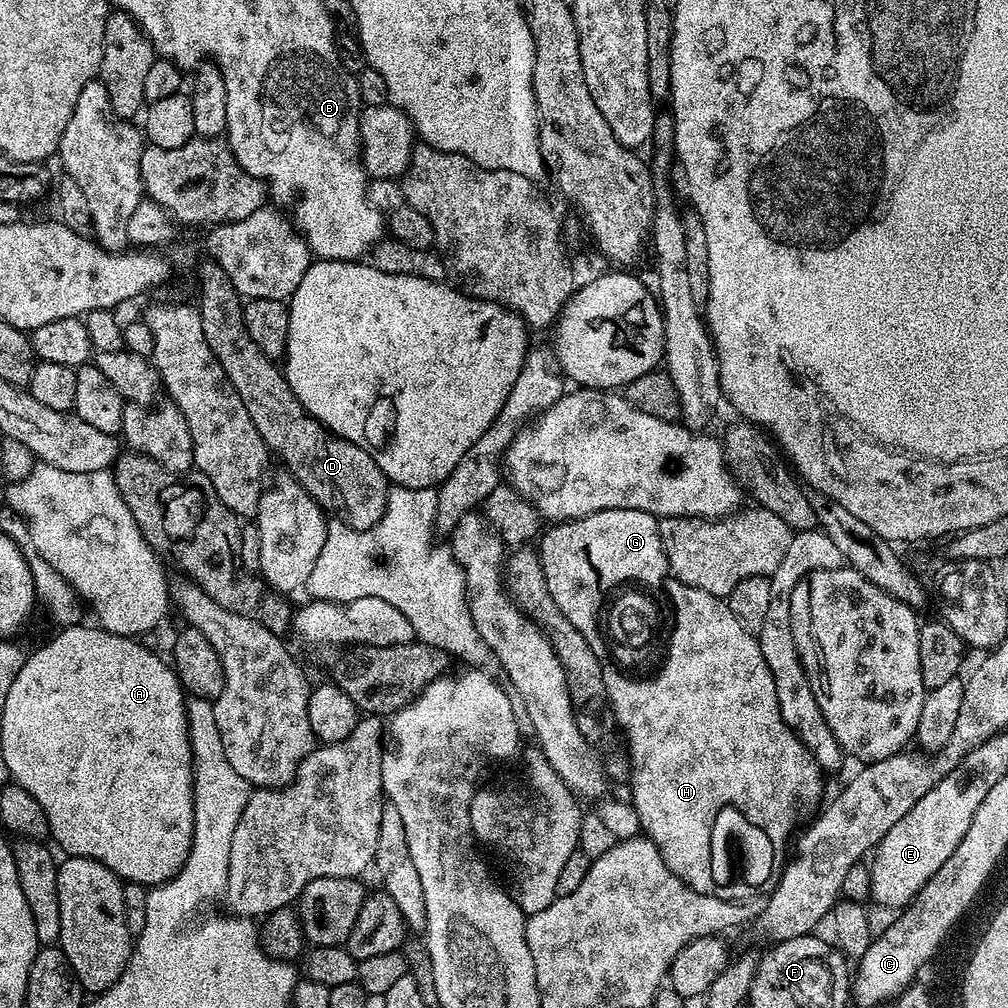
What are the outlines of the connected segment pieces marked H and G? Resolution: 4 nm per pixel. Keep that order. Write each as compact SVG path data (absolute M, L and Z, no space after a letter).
M681 585L679 595L680 610L680 628L676 628L676 640L672 640L672 660L668 660L668 668L664 671L664 676L660 676L660 680L656 680L656 684L628 684L628 680L620 680L620 676L616 676L616 672L607 672L604 677L606 678L606 694L608 695L608 708L613 716L616 717L616 722L619 731L628 739L628 753L626 753L627 759L632 766L632 775L630 777L630 785L632 788L632 798L630 801L631 807L636 807L636 816L640 819L639 831L648 839L654 842L654 846L658 848L662 854L662 858L666 862L666 866L672 871L679 880L683 880L685 884L690 885L695 892L707 892L711 893L714 888L714 853L713 853L713 833L716 829L716 823L714 819L726 814L728 811L734 811L742 814L746 818L750 818L754 822L754 826L758 826L762 830L762 834L766 834L770 838L770 842L773 846L781 846L788 840L788 835L792 832L792 827L796 824L796 815L799 814L800 808L812 808L816 803L821 803L820 795L824 792L824 780L822 775L822 769L819 764L816 763L811 752L809 752L807 746L801 742L799 736L792 731L790 726L786 726L786 722L782 718L780 713L780 707L778 706L778 693L774 690L774 674L770 674L770 666L766 666L766 658L762 658L762 650L760 649L760 641L750 630L746 630L742 626L742 622L738 622L738 618L734 618L734 614L730 610L727 599L715 596L714 594L706 594L706 590L694 590L694 586Z
M629 508L602 510L581 520L553 523L549 528L552 529L538 540L546 590L550 590L554 606L566 614L566 622L594 646L599 645L602 609L613 590L631 584L655 586L669 575L659 519L648 512Z

